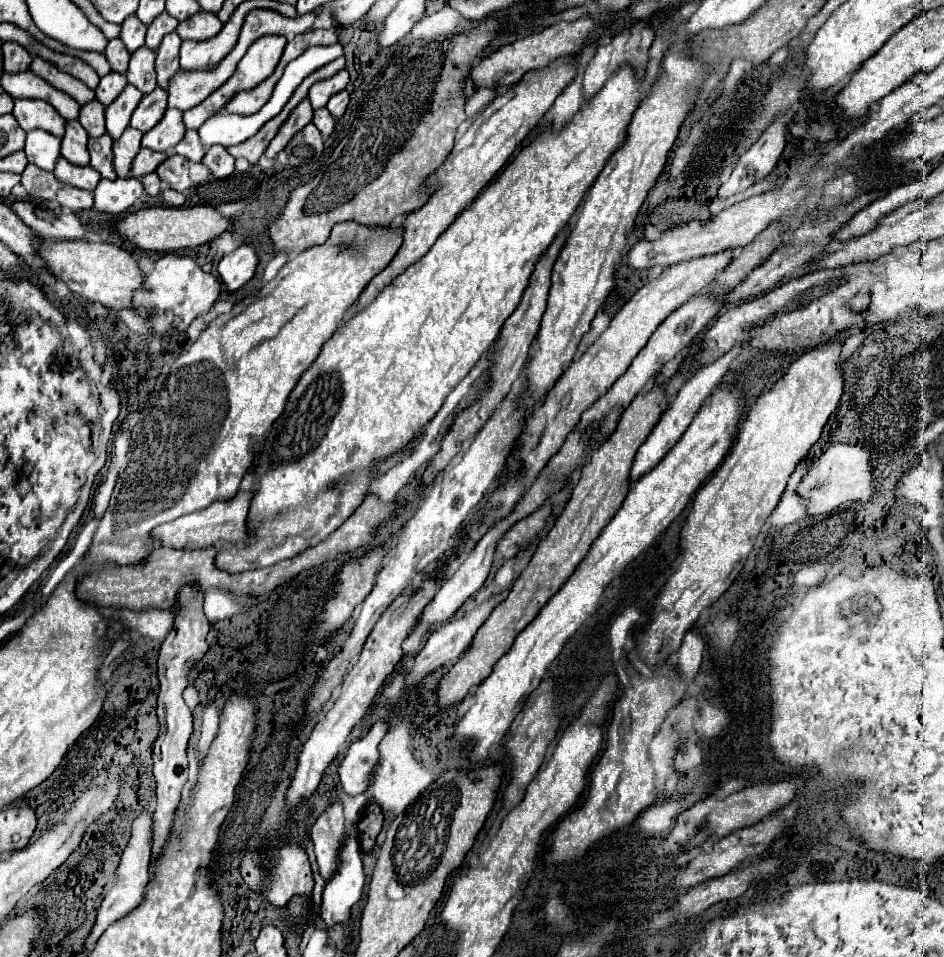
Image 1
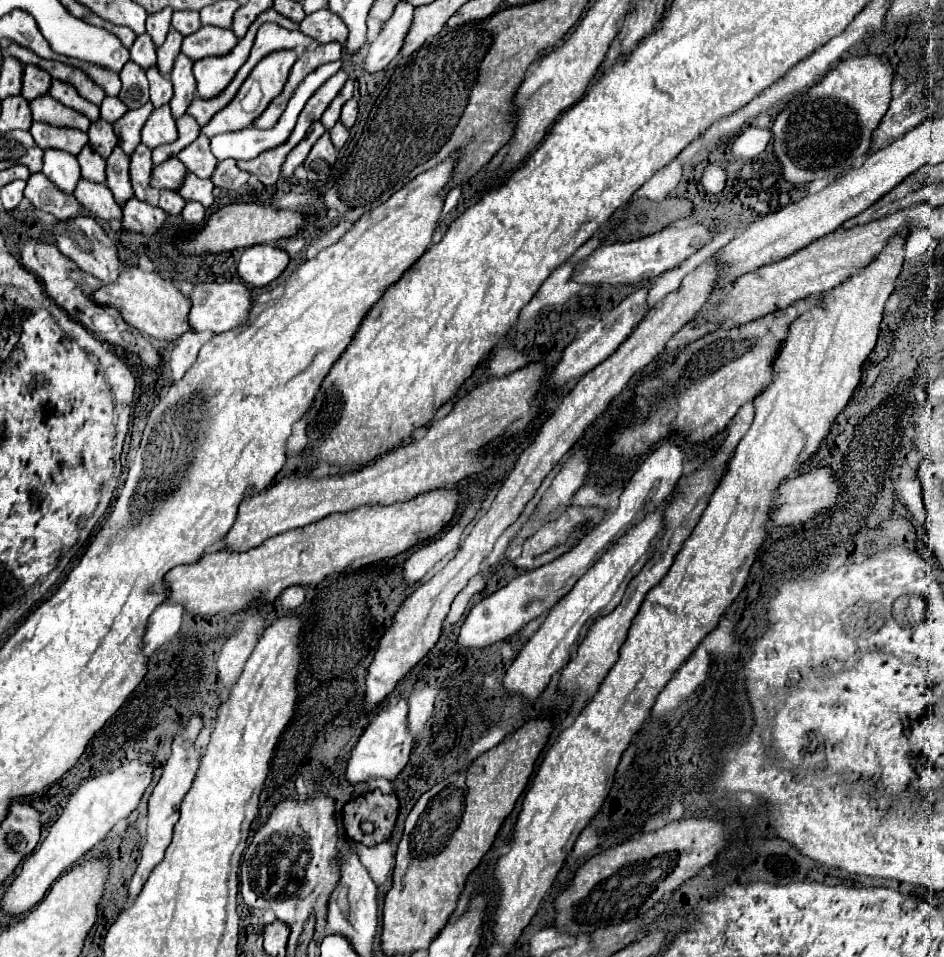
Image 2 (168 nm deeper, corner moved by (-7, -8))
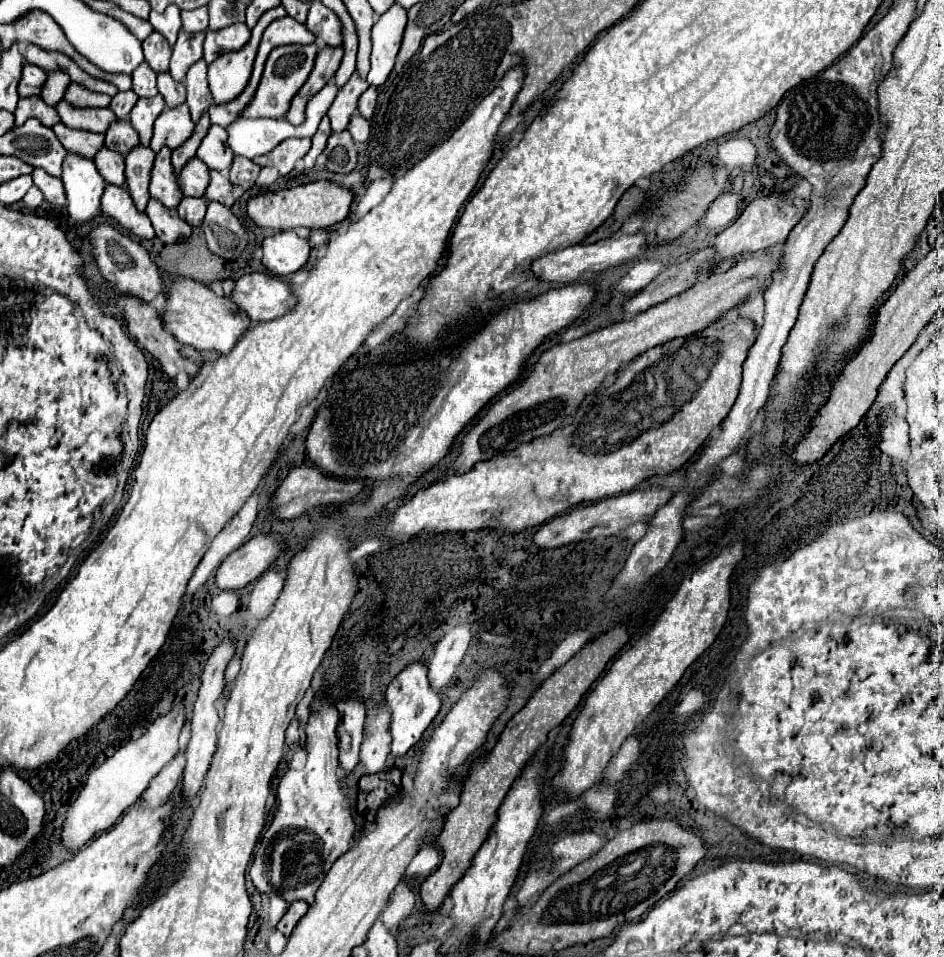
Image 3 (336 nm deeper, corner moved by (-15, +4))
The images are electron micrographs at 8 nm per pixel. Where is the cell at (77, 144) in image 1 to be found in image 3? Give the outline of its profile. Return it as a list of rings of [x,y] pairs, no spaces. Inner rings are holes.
[[[102,148],[96,154],[96,168],[98,172],[104,176],[104,180],[108,184],[114,186],[124,186],[126,184],[126,176],[124,176],[124,156],[120,156],[118,152],[112,152],[108,148]]]

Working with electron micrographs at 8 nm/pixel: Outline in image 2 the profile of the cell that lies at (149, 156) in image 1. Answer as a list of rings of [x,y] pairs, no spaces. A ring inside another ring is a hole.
[[[174,156],[164,160],[162,164],[152,168],[152,176],[150,176],[150,186],[154,188],[170,188],[176,190],[176,184],[180,184],[180,180],[184,178],[184,164]]]

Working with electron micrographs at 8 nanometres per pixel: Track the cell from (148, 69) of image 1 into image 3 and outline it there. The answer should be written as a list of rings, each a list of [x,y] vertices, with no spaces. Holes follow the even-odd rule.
[[[168,72],[158,76],[158,92],[166,100],[168,108],[176,108],[186,102],[186,86],[182,82],[176,82]]]

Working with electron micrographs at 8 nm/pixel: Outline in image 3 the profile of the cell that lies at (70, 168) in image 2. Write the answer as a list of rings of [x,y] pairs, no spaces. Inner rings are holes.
[[[68,154],[64,160],[62,182],[66,190],[66,208],[72,220],[90,222],[102,216],[100,198],[106,188],[106,180],[96,170],[92,160],[80,160],[80,156]]]

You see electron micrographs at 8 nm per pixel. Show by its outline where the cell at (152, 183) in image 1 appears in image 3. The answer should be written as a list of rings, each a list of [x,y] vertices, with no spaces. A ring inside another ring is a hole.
[[[184,196],[176,212],[190,226],[200,226],[202,220],[204,220],[206,208],[208,208],[208,202],[204,198],[188,198],[188,196]]]

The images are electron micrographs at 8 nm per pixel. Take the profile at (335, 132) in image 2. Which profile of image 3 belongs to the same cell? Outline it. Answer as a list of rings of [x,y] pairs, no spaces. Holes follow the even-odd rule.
[[[354,114],[354,116],[352,116],[348,130],[352,132],[354,142],[368,142],[370,132],[372,132],[372,130],[370,130],[370,122],[368,122],[364,116],[360,116],[360,114]]]

